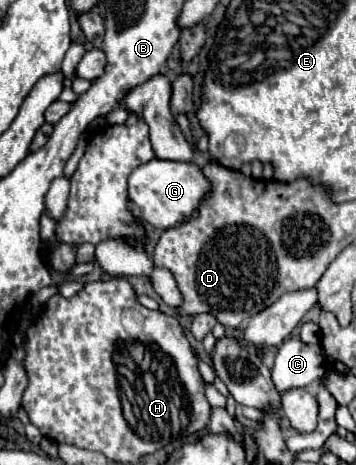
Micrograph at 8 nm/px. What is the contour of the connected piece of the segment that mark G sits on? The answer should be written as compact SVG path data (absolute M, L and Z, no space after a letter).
M154 158L138 166L128 178L128 198L138 206L140 218L160 230L172 228L184 218L192 216L208 188L208 180L202 176L194 162L170 162Z

